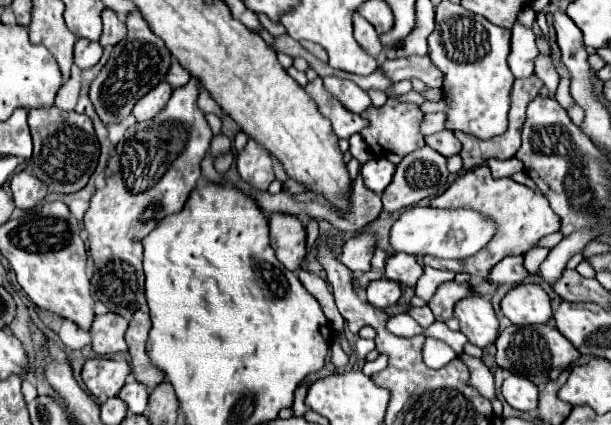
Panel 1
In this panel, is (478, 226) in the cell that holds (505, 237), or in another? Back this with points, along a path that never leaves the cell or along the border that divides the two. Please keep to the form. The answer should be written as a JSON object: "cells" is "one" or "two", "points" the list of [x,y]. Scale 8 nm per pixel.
{"cells":"two","points":[[483,249],[484,246],[488,245],[488,242],[492,241],[492,238],[495,238],[499,226],[495,219],[471,208]]}

